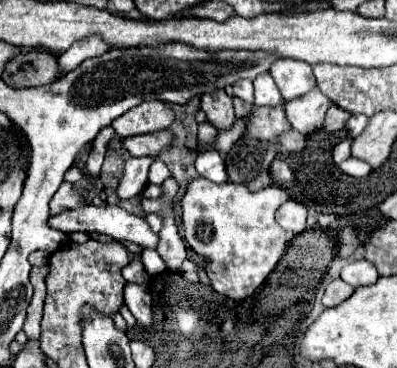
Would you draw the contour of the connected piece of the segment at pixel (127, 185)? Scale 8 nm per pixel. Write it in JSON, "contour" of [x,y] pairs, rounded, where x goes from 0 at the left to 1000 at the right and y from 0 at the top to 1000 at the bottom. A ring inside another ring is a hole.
{"contour":[[[322,427],[317,432],[317,465],[297,508],[302,541],[327,541],[343,524],[353,524],[373,497],[373,459],[388,443],[393,427]]]}

